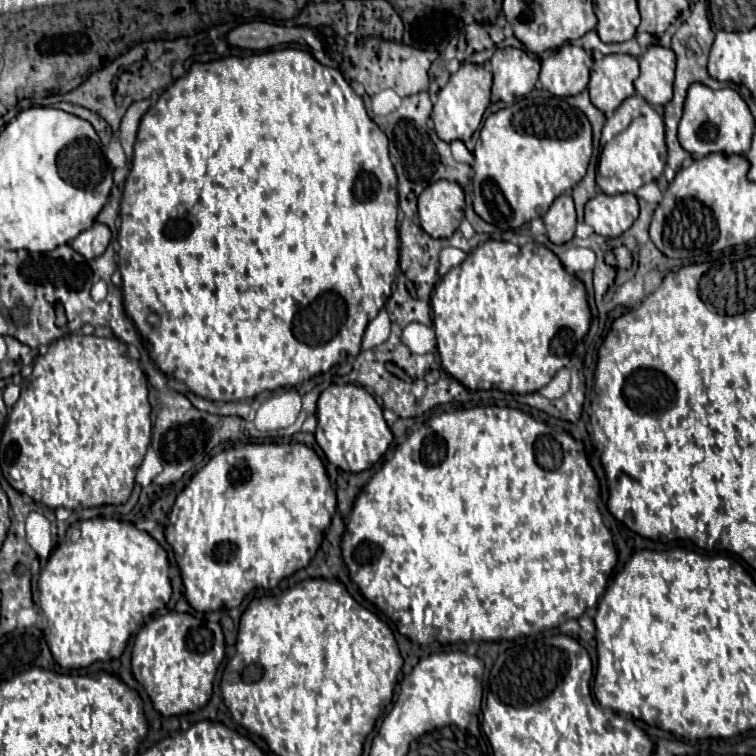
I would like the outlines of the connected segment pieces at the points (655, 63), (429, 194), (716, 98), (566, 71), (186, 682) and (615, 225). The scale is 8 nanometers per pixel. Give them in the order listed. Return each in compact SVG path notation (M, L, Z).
M649 46L639 58L641 76L635 80L635 92L649 104L665 106L673 98L675 54L671 48Z
M439 180L419 196L421 228L431 238L451 238L459 228L465 210L465 196L457 182Z
M691 84L685 100L683 118L679 122L681 146L691 154L711 154L723 152L725 156L745 154L751 148L751 138L755 132L753 116L745 100L731 88L711 90L705 84Z
M565 44L541 64L539 82L555 96L575 96L589 84L593 58L579 46Z
M169 612L139 630L133 644L133 676L149 694L153 708L163 716L177 716L203 708L211 698L217 666L225 656L221 626L191 614Z
M599 192L585 204L585 222L601 236L615 238L633 226L639 218L639 204L635 194L609 196Z

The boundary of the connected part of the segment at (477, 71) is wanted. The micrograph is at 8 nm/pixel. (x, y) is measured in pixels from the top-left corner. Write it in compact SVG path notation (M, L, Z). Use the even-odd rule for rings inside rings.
M463 62L461 68L455 74L451 74L449 82L439 90L437 102L435 102L433 114L431 114L431 120L435 122L435 132L441 140L445 140L445 142L453 142L453 140L467 142L473 136L473 132L481 124L483 112L489 106L491 80L493 80L493 76L485 66L469 64L469 62Z

